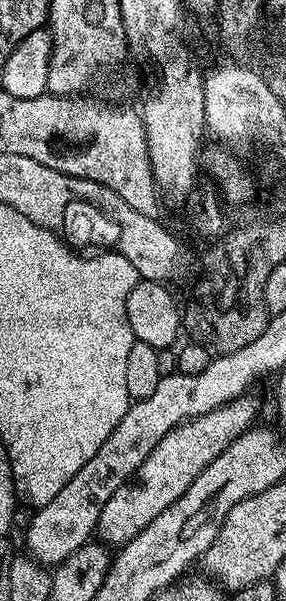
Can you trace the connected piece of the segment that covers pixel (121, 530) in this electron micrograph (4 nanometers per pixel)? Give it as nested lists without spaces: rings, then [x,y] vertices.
[[[244,394],[231,400],[217,410],[209,410],[209,414],[201,414],[192,420],[186,420],[183,424],[178,424],[141,462],[141,466],[135,471],[134,476],[105,502],[105,510],[101,510],[97,536],[102,543],[108,546],[122,546],[133,539],[161,510],[169,510],[189,486],[221,454],[227,447],[235,441],[241,433],[256,423],[255,415],[259,412],[259,404],[251,397],[251,394]]]

